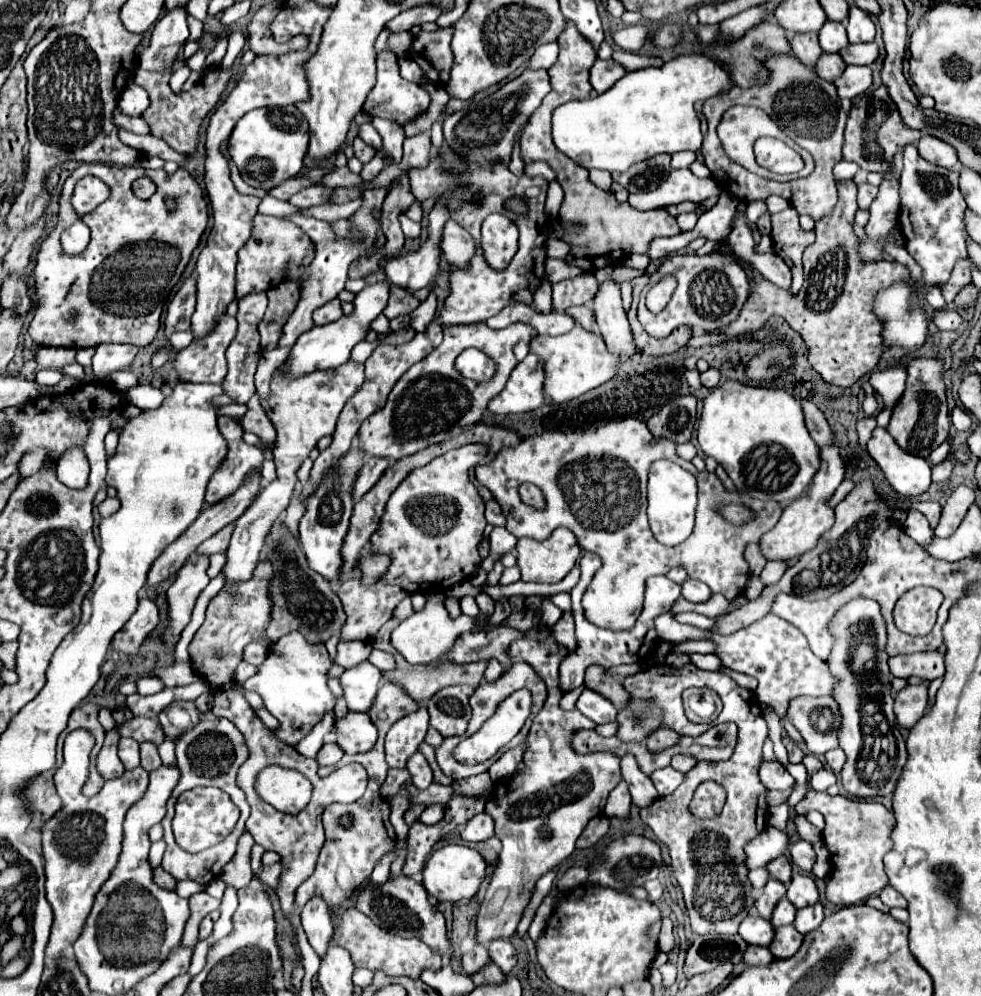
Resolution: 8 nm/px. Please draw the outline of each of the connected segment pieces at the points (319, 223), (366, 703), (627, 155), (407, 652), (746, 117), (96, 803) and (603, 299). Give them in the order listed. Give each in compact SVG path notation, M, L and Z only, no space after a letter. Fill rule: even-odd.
M377 188L377 190L365 190L363 192L363 204L361 208L349 218L351 220L351 234L341 238L335 234L333 226L329 222L323 222L323 220L317 220L317 218L311 218L311 216L303 216L299 208L291 206L289 202L283 202L283 200L277 200L273 196L265 196L261 206L259 206L259 212L261 214L269 214L269 216L287 216L289 220L293 220L299 228L303 228L305 234L309 234L309 238L315 242L317 246L317 256L315 260L311 262L311 268L307 270L309 278L305 278L305 290L301 292L301 302L297 304L295 312L291 314L291 318L287 320L285 328L283 328L283 336L279 340L279 348L291 348L293 342L303 334L307 332L311 326L313 326L313 320L311 320L311 314L315 308L323 306L325 302L333 300L343 288L345 288L345 282L347 282L347 270L349 270L349 264L361 256L367 254L367 250L377 242L377 232L381 228L381 222L379 218L373 216L375 210L381 208L383 200L387 196L387 190L385 188Z
M366 660L363 664L349 668L341 674L341 686L345 690L345 700L353 712L369 712L377 696L381 680L381 670Z
M675 56L661 68L627 72L611 90L593 100L571 100L559 106L553 112L553 142L587 170L601 168L609 172L625 172L631 164L661 152L699 150L703 134L693 104L729 92L733 86L735 82L711 56Z
M429 594L425 606L419 612L413 612L407 620L403 620L393 632L391 632L391 646L409 662L409 664L431 664L439 660L443 654L449 652L449 648L455 644L455 640L471 630L475 626L475 618L469 618L461 614L459 618L451 618L449 612L443 606L445 594Z
M733 106L733 108L729 108L729 110L723 114L723 120L721 120L721 124L719 124L719 140L721 140L721 144L723 144L723 150L725 150L725 154L727 154L733 162L745 166L749 172L753 172L753 174L757 174L757 176L763 176L763 178L769 178L769 180L789 182L789 180L795 180L795 178L809 176L811 170L815 168L811 154L809 154L807 150L803 150L803 148L799 148L799 154L801 154L803 160L805 160L805 168L803 168L799 174L773 174L773 172L769 172L767 168L761 168L761 166L755 162L755 154L753 154L753 142L755 142L759 136L781 138L785 144L795 146L795 142L793 142L763 110L759 110L759 108L755 108L755 106Z
M77 728L67 734L63 746L63 764L54 775L57 794L63 806L51 820L41 826L41 856L45 860L47 902L55 914L45 956L53 962L67 956L73 942L79 938L91 912L95 894L101 890L117 866L123 842L125 814L145 794L149 782L149 776L139 766L135 770L125 771L120 778L106 781L97 796L83 796L81 790L89 778L89 756L93 744L95 738L85 728Z
M615 282L601 284L593 300L593 310L595 310L599 332L607 344L607 350L619 356L621 360L633 358L637 350L633 344L633 334L631 334L627 314L621 304L621 292Z

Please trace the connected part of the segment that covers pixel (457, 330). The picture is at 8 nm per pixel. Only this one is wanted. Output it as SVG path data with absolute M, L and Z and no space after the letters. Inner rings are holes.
M481 322L481 324L465 324L465 326L447 326L443 332L445 332L445 340L441 342L441 346L437 346L429 356L425 356L415 366L411 366L393 386L387 404L361 424L359 448L365 454L399 460L403 456L415 454L427 446L441 442L445 434L455 426L477 424L489 400L503 390L511 370L517 366L513 346L519 340L531 340L537 334L533 326L521 322L507 326L503 330L491 330L489 326L485 326L485 322ZM469 346L479 348L491 360L495 360L497 370L491 380L475 382L461 376L453 368L455 358Z

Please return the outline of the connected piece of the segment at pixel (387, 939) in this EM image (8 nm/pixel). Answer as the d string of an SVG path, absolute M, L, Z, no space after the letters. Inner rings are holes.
M345 908L339 916L341 920L335 926L333 942L349 950L355 968L383 970L387 976L409 976L409 978L419 978L425 968L433 970L441 968L441 956L433 954L433 950L429 950L429 946L425 946L425 942L421 942L419 938L401 938L389 934L387 930L373 924L371 918L361 914L357 908Z

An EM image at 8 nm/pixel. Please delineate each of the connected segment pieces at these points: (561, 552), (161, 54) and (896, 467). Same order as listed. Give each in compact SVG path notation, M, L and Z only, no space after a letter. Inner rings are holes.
M557 528L545 542L521 538L517 542L517 566L523 582L553 584L565 578L575 566L581 548L575 534L567 528Z
M179 6L167 10L155 24L149 48L139 56L139 68L143 70L165 70L171 68L175 54L187 42L187 8Z
M875 428L867 442L867 452L885 472L885 478L893 490L905 498L921 496L931 486L931 466L925 458L907 454L897 446L891 434L883 428Z

